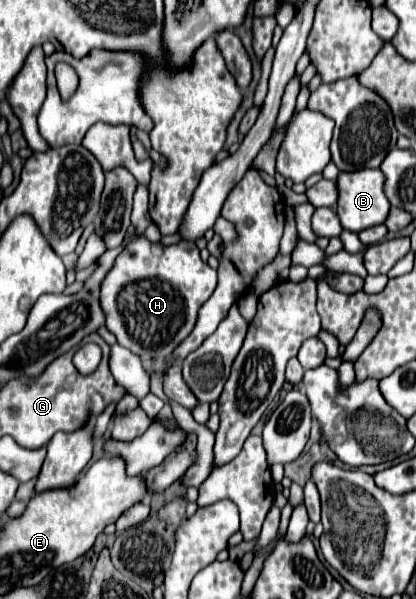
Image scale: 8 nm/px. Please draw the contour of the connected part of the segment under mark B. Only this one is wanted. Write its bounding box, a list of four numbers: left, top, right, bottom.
[336,169,390,233]

